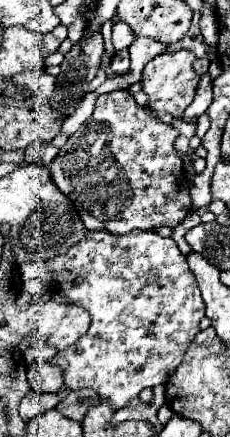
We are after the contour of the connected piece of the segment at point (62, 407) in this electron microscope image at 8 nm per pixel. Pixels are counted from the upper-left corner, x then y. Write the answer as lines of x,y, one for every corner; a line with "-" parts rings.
80,389
80,391
72,391
68,397
64,397
60,403
58,403
58,411
72,419
72,421
82,421
82,417
86,415
88,407
94,405
98,401
98,395
96,391
88,391
88,389

